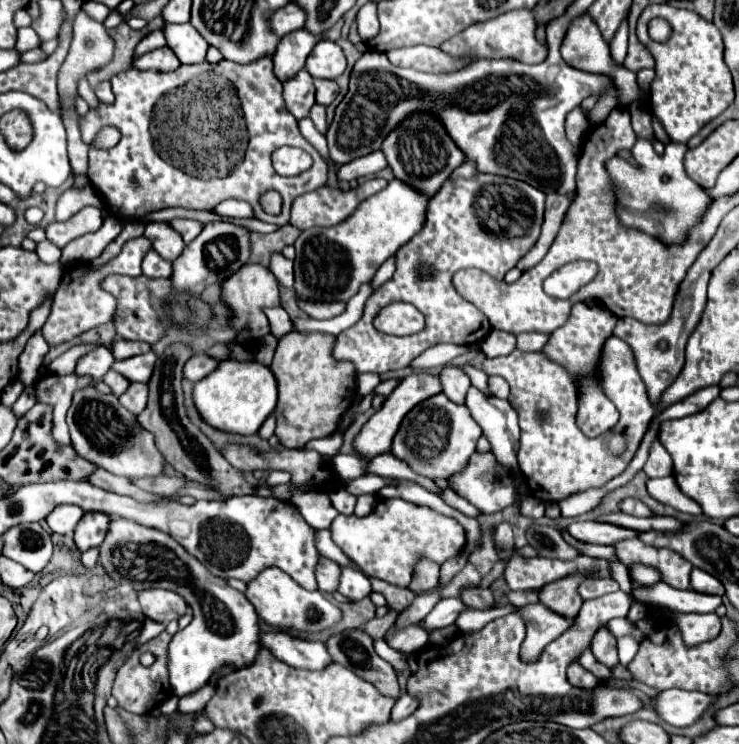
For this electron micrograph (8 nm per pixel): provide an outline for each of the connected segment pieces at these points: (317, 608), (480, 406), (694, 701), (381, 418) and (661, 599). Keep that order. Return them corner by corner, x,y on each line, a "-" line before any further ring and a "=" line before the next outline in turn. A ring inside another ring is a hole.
269,567
261,571
253,581
247,583
245,591
247,599
253,603
257,615
271,627
281,631
301,631
301,633
317,633
337,625
343,617
343,611
327,601
321,591
307,591
299,583
295,583
285,571
279,567
=
471,387
467,391
467,407
472,417
477,421
482,429
483,435
489,439
491,443
491,453
495,455
497,463
503,465
511,475
513,475
513,485
515,485
515,493
517,499
515,503
521,503
527,495
527,487
525,487
525,479
521,475
521,469
517,465
517,447
519,447
519,425
517,425
517,413
515,409
505,401
505,399
497,399
497,397
485,395
483,391
479,391
477,387
=
667,689
661,691
653,699
653,711
669,725
685,727
691,725
713,701
713,695
683,691
683,689
=
411,373
409,377
401,379
399,385
393,389
393,393
385,399
383,407
363,425
363,429
361,429
359,435
355,437
355,441
353,441
355,455
363,457
365,461
371,461
373,457
387,453
387,451
391,449
393,435
397,433
399,423
401,423
401,419
407,415
407,411
413,409
413,407
415,407
417,403
421,403
423,399
427,399
427,397
431,397
440,392
442,392
442,387
438,376
432,376
427,373
=
655,583
645,587
643,591
633,589
633,595
643,605
661,607
669,611
681,613
713,613
721,605
721,597
695,593
693,589
673,589
667,583

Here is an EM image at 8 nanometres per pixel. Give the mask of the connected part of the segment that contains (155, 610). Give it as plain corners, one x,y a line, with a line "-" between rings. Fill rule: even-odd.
165,589
141,591
139,603
143,607
143,613
149,619
155,619
159,623
169,623
173,619
179,619
187,611
185,599
181,595
175,595
173,591
165,591

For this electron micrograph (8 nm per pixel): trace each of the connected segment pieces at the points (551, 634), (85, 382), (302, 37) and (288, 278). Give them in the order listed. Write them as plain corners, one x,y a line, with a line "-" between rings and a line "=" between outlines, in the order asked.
529,603
523,607
515,607
515,613
525,621
527,637
523,641
523,653
527,657
535,657
541,649
557,639
563,631
569,629
569,621
553,611
549,611
541,603
=
45,371
37,383
35,383
35,397
37,403
47,403
53,407
53,429
51,437
59,445
71,445
65,415
71,405
73,393
89,387
93,383
93,377
89,375
57,375
53,371
=
299,29
299,31
293,31
285,37
281,37
281,41
273,53
273,65
275,65
273,73
275,73
277,81
285,83
293,75
297,75
297,71
301,71
305,67
305,59
317,41
319,41
319,37
309,35
309,31
305,31
305,29
=
271,253
269,269
277,277
279,285
283,285
283,287
291,287
293,285
293,261
291,259
283,257
281,253

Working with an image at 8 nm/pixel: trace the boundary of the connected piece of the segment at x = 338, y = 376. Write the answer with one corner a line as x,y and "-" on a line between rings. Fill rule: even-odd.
291,331
279,341
271,371
279,385
275,435
283,447
297,449
311,439
331,435
337,429
341,415
353,405
357,393
357,369
349,361
337,361
333,357
333,347
335,337
327,333
303,335
299,331

